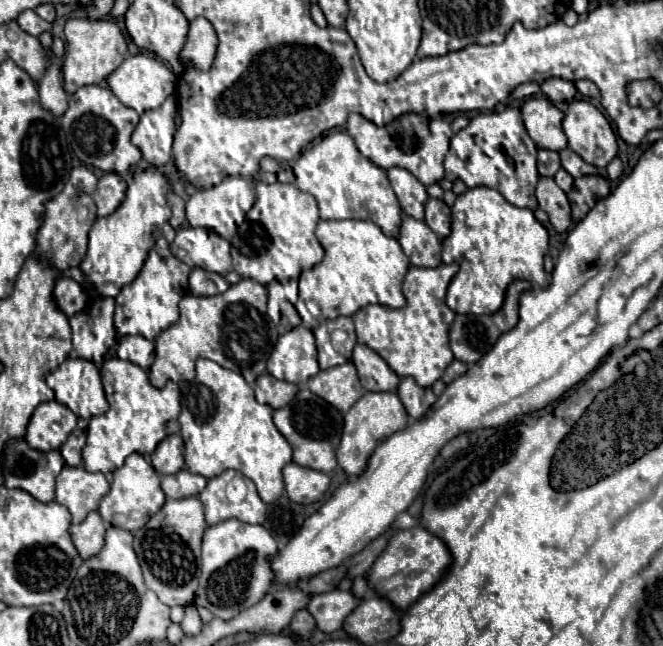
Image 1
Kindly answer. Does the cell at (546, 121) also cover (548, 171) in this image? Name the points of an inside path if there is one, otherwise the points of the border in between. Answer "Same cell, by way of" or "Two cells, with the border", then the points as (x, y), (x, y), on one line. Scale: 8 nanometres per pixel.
Two cells, with the border (539, 148), (550, 149), (551, 151), (559, 152)

